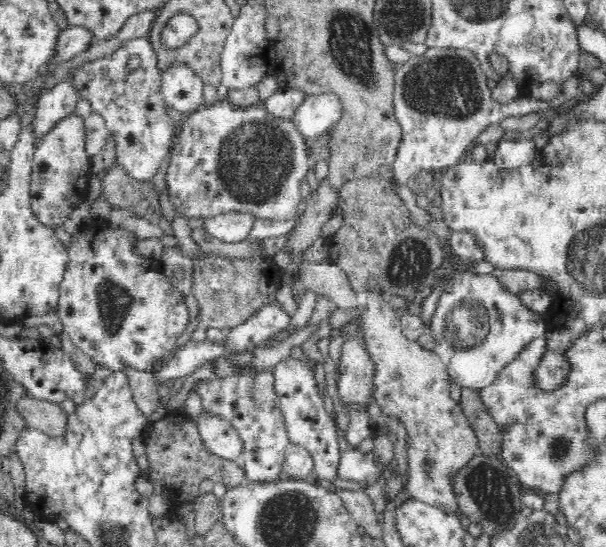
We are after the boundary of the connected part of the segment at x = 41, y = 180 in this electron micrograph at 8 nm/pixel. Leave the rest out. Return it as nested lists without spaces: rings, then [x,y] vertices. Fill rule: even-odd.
[[[76,112],[59,121],[37,146],[31,166],[31,210],[46,227],[61,226],[67,216],[86,200],[90,168],[94,161],[85,151],[85,125]]]

